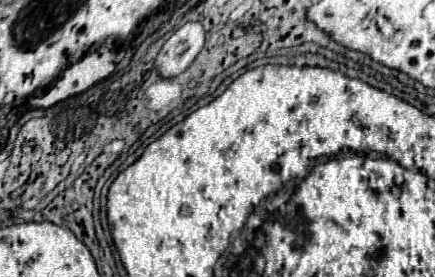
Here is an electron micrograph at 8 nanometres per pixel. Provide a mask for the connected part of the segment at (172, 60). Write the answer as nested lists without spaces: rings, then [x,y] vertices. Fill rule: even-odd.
[[[186,22],[178,28],[162,46],[156,56],[156,70],[162,78],[174,78],[182,74],[204,46],[204,28],[200,22]]]

